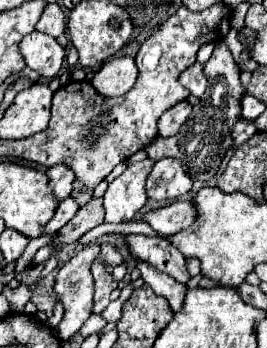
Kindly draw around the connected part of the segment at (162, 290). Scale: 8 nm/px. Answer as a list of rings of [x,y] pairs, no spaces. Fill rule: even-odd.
[[[137,262],[137,268],[141,272],[141,278],[161,296],[167,298],[169,306],[173,312],[179,312],[179,308],[183,308],[183,300],[187,294],[187,288],[183,288],[183,284],[175,282],[171,276],[157,272],[155,268],[151,268],[151,264],[147,262]]]

